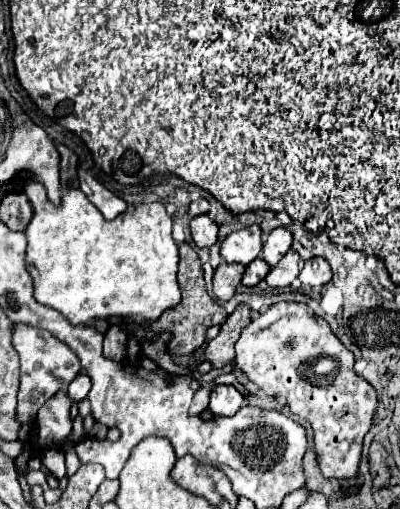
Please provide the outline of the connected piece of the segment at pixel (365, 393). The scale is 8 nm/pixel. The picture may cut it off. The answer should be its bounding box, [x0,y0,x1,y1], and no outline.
[236,303,376,477]

